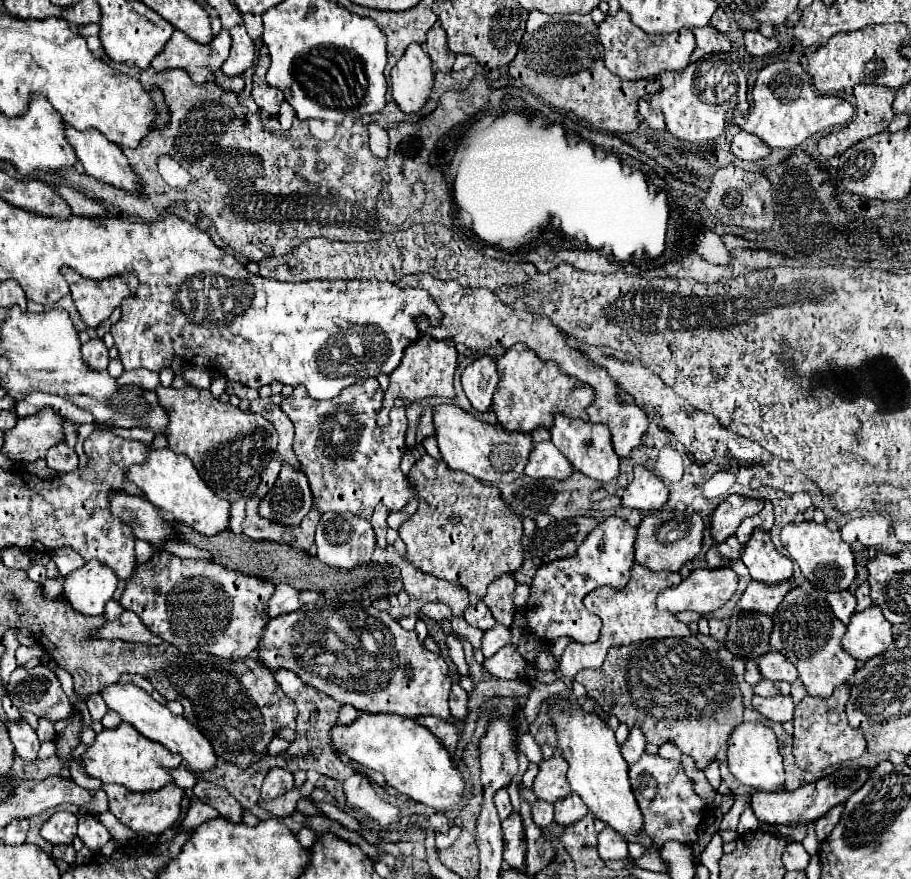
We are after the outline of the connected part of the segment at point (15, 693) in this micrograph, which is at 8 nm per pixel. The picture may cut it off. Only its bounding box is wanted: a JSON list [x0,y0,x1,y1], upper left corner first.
[8,666,72,722]

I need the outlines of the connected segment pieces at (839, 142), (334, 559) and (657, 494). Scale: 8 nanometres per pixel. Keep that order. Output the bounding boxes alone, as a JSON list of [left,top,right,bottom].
[[818,84,894,158],[316,512,376,570],[622,466,668,512]]

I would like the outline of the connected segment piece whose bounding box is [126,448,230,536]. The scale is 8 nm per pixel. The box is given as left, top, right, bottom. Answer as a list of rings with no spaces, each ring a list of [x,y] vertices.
[[[150,448],[142,464],[130,466],[126,470],[126,480],[136,484],[142,494],[164,514],[174,520],[198,530],[200,534],[214,536],[228,528],[228,510],[230,502],[212,494],[212,490],[198,476],[192,460],[184,454],[176,454],[170,448]]]

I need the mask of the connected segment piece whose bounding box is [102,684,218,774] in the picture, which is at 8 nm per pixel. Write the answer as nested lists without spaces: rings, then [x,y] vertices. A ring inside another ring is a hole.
[[[106,686],[102,690],[102,698],[106,702],[108,708],[116,710],[124,722],[130,722],[140,734],[144,734],[146,738],[162,744],[164,748],[168,748],[172,754],[180,754],[184,758],[184,764],[188,770],[192,772],[204,772],[204,770],[212,770],[216,766],[216,754],[212,750],[212,744],[204,738],[204,734],[200,734],[200,730],[196,730],[196,726],[188,724],[188,720],[184,720],[184,716],[174,716],[166,706],[158,704],[150,694],[146,694],[144,690],[140,690],[138,686]]]

